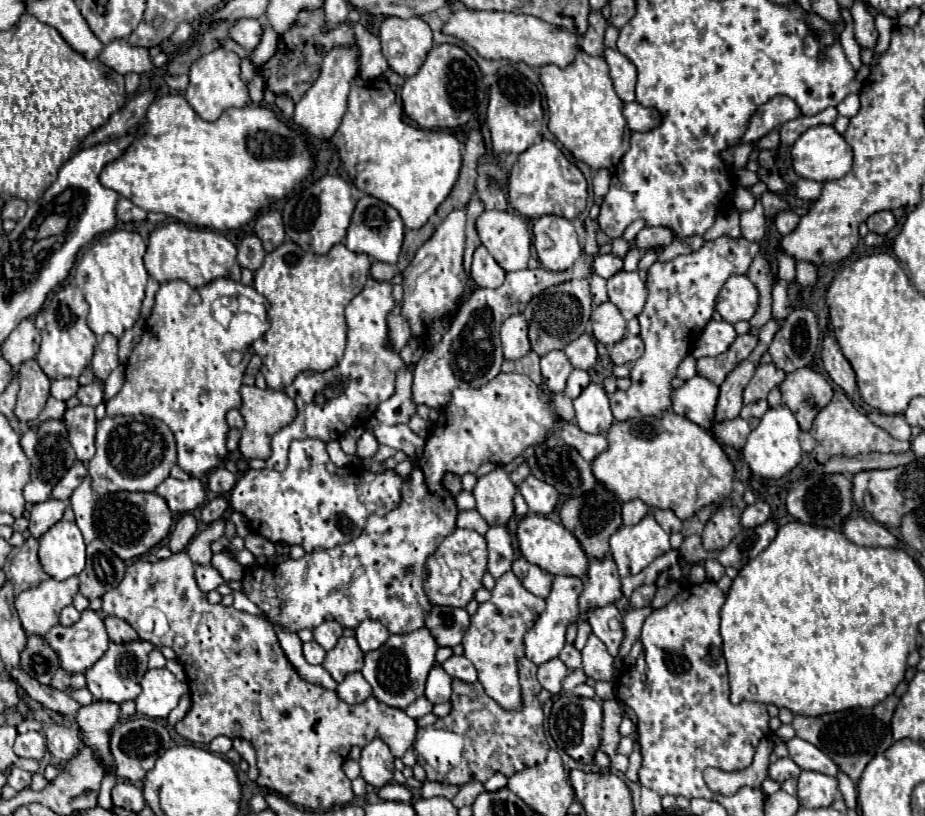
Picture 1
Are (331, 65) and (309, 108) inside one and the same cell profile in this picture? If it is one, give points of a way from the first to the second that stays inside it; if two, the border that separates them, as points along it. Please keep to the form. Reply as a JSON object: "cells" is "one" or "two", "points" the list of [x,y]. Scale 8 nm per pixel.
{"cells":"one","points":[[319,86]]}

